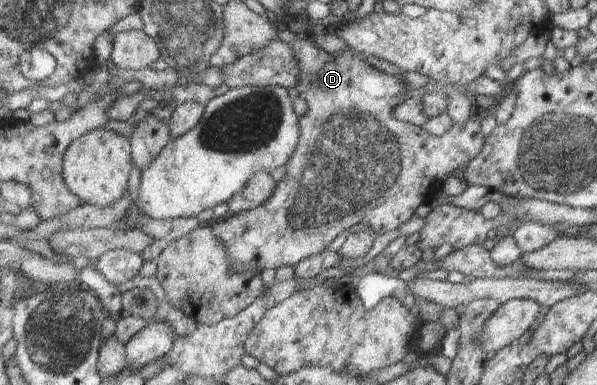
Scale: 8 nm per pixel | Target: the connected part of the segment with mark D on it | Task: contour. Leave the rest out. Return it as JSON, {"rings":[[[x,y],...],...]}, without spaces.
{"rings":[[[299,37],[289,43],[295,53],[300,68],[296,89],[300,98],[303,98],[308,105],[306,114],[299,121],[301,136],[297,150],[286,164],[284,177],[277,183],[273,194],[266,203],[263,203],[261,207],[249,209],[239,214],[228,214],[211,224],[215,234],[224,242],[226,251],[228,252],[230,268],[235,271],[238,270],[239,273],[255,270],[261,273],[262,270],[276,270],[277,268],[281,268],[281,266],[297,266],[302,260],[325,252],[326,248],[329,248],[329,244],[343,230],[349,230],[349,228],[353,228],[359,222],[369,225],[376,235],[384,235],[394,231],[396,228],[399,228],[399,225],[409,222],[415,216],[413,214],[415,214],[415,210],[421,204],[431,203],[433,198],[435,198],[435,194],[443,188],[443,180],[449,174],[453,175],[453,172],[457,172],[459,168],[466,167],[473,159],[477,159],[486,142],[487,136],[481,131],[481,115],[478,110],[473,109],[468,120],[462,125],[459,123],[453,124],[451,129],[439,136],[430,134],[421,125],[404,122],[393,116],[393,108],[397,104],[405,102],[405,99],[408,98],[407,90],[412,89],[402,78],[387,74],[387,72],[375,68],[375,66],[367,63],[361,55],[358,55],[358,53],[351,49],[330,53]]]}

